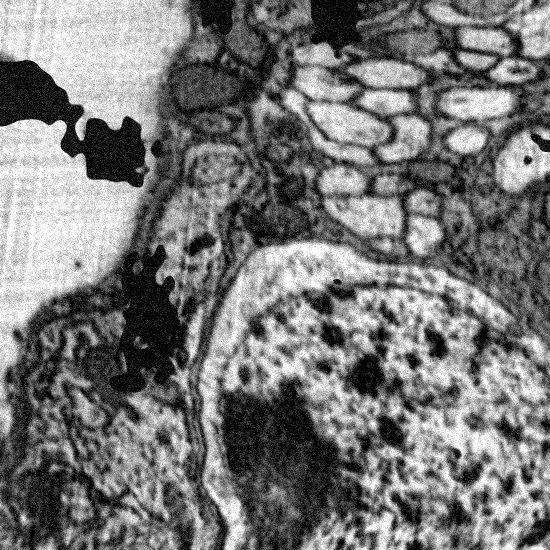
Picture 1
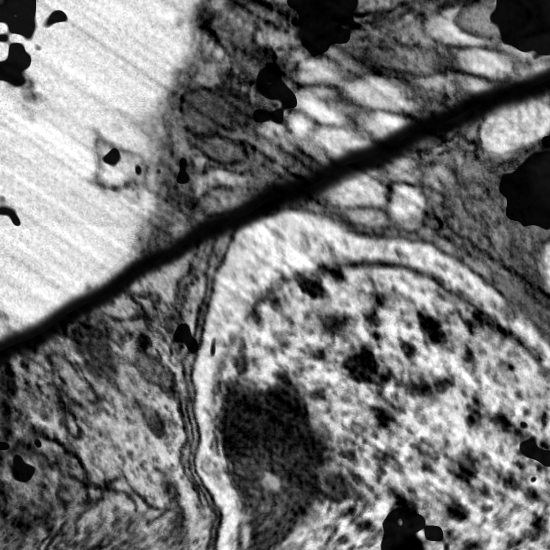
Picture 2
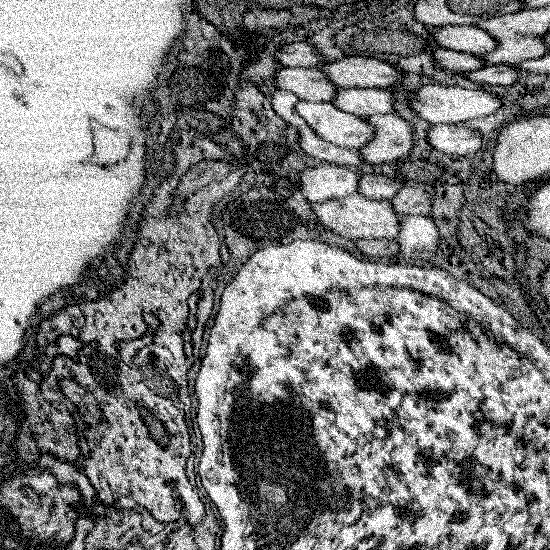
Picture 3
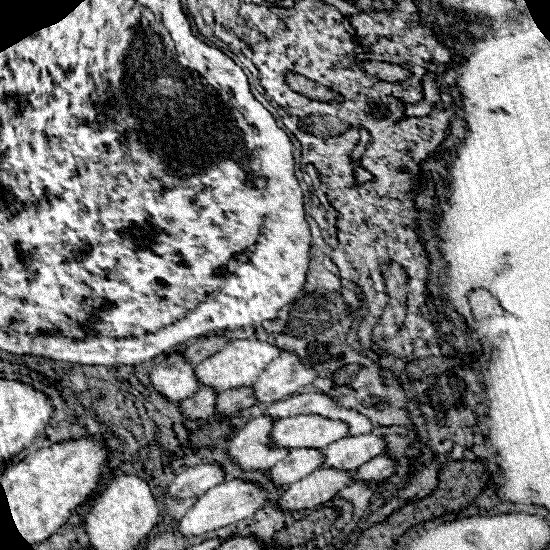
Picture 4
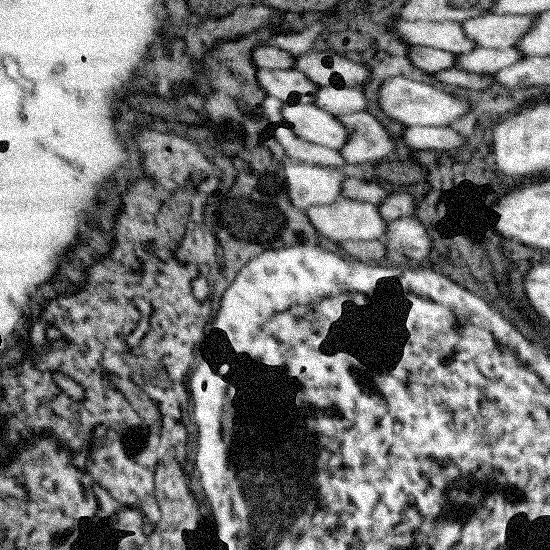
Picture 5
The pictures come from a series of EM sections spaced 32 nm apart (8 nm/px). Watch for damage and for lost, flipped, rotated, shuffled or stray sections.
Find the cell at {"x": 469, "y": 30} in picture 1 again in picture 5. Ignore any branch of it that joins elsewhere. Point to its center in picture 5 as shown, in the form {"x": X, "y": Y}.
{"x": 448, "y": 36}

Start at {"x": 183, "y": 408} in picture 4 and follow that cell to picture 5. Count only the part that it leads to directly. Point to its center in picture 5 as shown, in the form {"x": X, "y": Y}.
{"x": 401, "y": 204}

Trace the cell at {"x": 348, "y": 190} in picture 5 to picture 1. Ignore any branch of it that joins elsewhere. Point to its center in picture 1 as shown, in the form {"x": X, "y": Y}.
{"x": 384, "y": 185}

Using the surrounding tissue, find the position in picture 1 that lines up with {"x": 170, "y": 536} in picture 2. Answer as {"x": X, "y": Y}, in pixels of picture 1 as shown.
{"x": 175, "y": 547}

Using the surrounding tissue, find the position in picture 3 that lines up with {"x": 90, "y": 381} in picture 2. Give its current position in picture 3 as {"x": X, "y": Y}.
{"x": 100, "y": 403}

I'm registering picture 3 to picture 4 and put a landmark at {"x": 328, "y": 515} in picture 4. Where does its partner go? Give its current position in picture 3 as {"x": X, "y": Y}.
{"x": 353, "y": 42}

